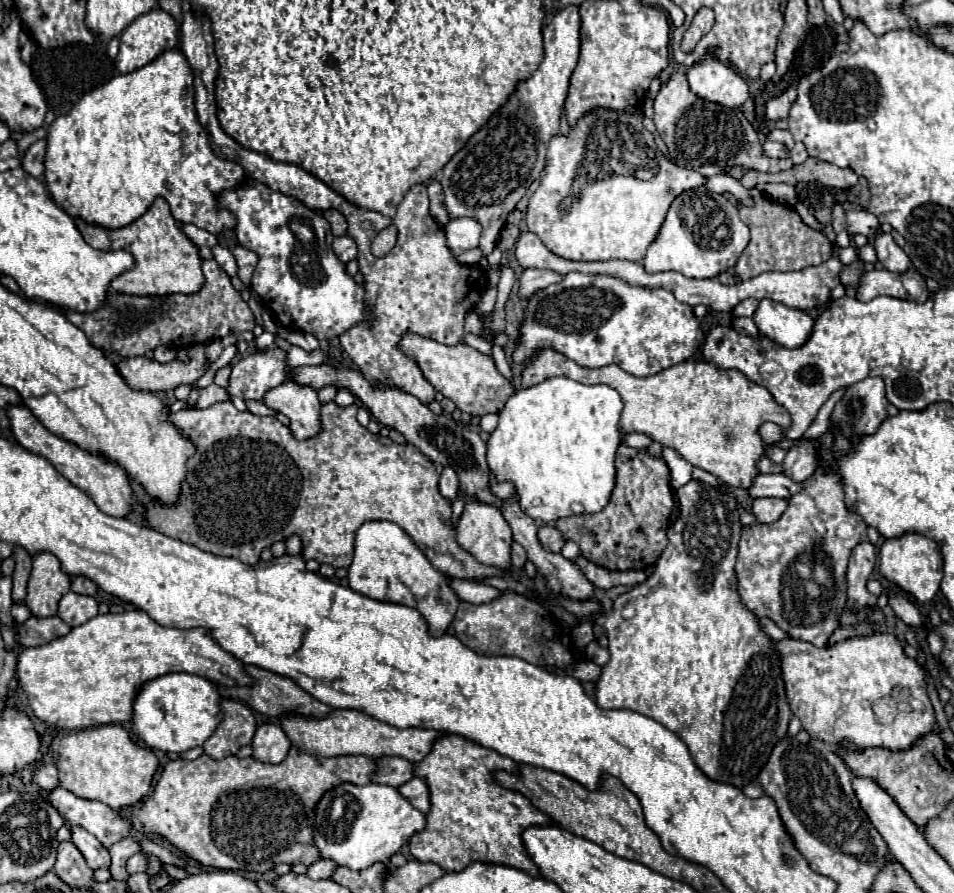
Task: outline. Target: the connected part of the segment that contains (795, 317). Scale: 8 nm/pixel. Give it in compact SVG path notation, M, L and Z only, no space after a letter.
M761 300L753 320L763 336L783 348L803 346L815 326L815 318L811 314L783 306L775 300Z

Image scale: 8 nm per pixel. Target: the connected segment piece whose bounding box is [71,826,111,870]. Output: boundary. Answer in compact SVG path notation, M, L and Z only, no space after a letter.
M73 826L71 834L73 834L73 844L81 850L89 868L99 870L99 868L109 868L111 866L109 852L103 848L103 844L93 834L89 834L87 830L83 830L79 826Z

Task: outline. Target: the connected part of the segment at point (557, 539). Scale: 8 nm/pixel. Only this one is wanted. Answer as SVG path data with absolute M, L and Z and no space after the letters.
M541 526L539 528L539 542L541 542L541 546L545 548L545 550L549 550L549 552L561 552L561 548L563 548L563 544L565 544L565 540L563 540L563 536L559 534L559 530L555 530L555 526Z

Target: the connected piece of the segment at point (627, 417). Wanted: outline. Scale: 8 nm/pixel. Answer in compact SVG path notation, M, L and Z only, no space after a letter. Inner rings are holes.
M543 348L537 350L535 358L525 366L521 386L531 388L553 376L567 376L583 384L607 384L615 388L625 404L619 420L621 434L647 434L661 446L673 448L691 466L703 468L735 488L747 490L747 486L751 486L753 478L759 474L755 464L767 452L763 450L763 442L759 442L759 434L755 434L755 426L759 426L759 422L791 426L791 416L775 402L767 388L751 382L735 368L721 370L703 360L685 360L659 374L637 378L621 370L617 364L583 368L565 354L553 348ZM723 430L731 430L731 434L735 434L735 442L727 442L727 438L723 438Z

